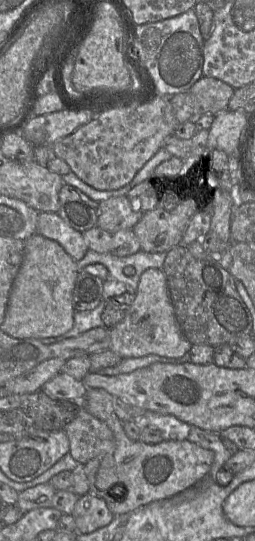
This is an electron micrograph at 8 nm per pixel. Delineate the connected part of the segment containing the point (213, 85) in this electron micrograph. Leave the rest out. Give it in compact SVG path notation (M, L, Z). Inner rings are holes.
M202 76L190 89L194 118L227 109L234 88L212 77Z

